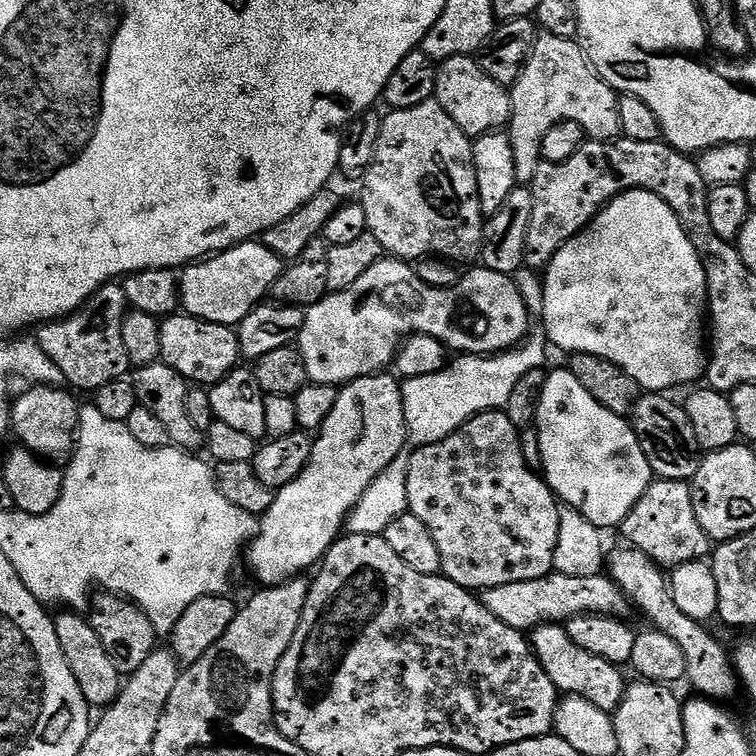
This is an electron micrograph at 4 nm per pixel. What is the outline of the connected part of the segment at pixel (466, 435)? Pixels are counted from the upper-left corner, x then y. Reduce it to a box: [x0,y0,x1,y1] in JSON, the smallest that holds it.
[408,412,562,588]

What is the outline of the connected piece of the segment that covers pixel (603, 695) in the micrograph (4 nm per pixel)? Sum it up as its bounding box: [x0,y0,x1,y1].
[530,624,626,714]

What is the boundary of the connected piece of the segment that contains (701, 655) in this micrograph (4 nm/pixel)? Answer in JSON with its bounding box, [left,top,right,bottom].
[606,546,742,702]

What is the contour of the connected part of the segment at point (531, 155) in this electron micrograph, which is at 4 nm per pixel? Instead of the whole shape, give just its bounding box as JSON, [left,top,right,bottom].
[506,34,621,186]

